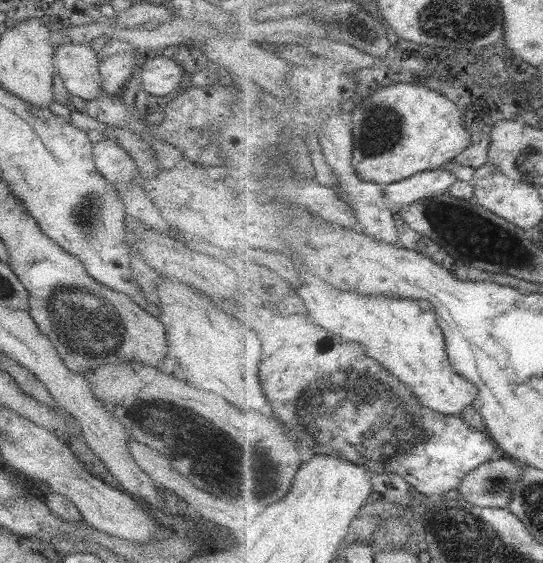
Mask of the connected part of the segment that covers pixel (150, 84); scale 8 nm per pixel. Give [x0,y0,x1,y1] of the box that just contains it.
[141,53,183,97]

